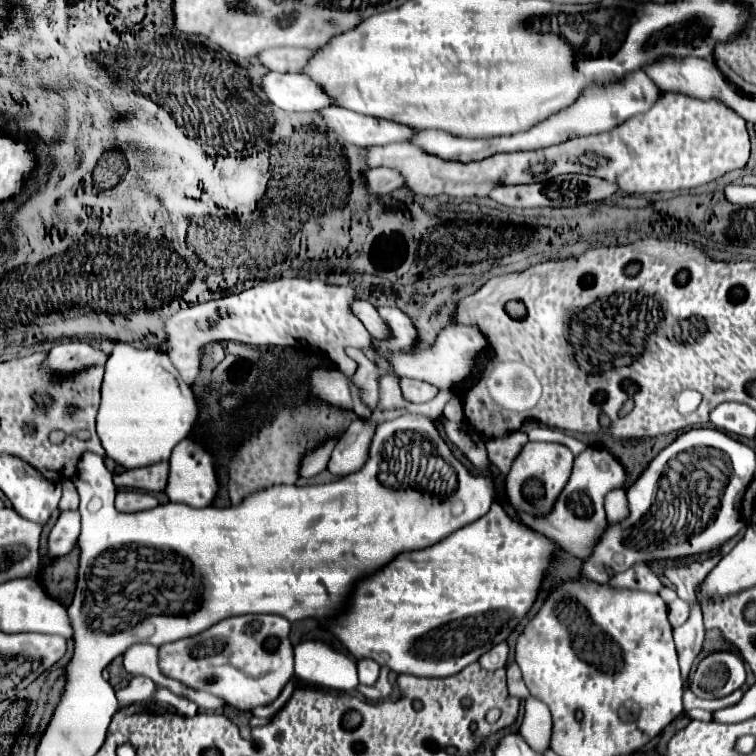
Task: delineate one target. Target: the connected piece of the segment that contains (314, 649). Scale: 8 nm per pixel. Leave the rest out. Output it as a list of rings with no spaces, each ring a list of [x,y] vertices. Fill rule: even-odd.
[[[319,641],[295,647],[295,675],[305,683],[337,691],[353,691],[359,685],[357,661]]]

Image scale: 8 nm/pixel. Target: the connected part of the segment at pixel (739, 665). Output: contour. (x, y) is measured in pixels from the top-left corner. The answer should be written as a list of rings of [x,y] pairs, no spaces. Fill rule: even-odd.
[[[713,653],[699,663],[691,681],[691,691],[703,699],[715,699],[731,695],[743,683],[743,661],[733,653]]]

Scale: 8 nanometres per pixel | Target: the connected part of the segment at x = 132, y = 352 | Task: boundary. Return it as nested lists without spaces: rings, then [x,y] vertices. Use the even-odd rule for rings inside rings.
[[[117,343],[109,355],[109,361],[105,363],[96,431],[107,451],[107,457],[125,469],[141,467],[141,459],[133,459],[137,455],[137,449],[133,451],[137,437],[145,439],[145,463],[169,461],[173,447],[189,435],[197,421],[199,411],[191,387],[181,381],[175,367],[173,371],[167,367],[173,367],[167,353],[155,349],[135,349],[127,343]],[[127,391],[131,395],[125,395]]]

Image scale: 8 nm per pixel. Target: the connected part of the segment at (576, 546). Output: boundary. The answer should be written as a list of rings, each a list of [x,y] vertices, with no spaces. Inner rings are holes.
[[[587,447],[581,455],[575,457],[571,479],[561,491],[551,515],[541,521],[527,519],[527,515],[519,515],[519,517],[523,519],[527,527],[547,535],[573,557],[587,561],[607,529],[607,519],[605,519],[605,509],[603,509],[605,495],[613,489],[625,487],[625,481],[627,481],[627,473],[623,465],[609,451],[599,449],[599,447]]]

